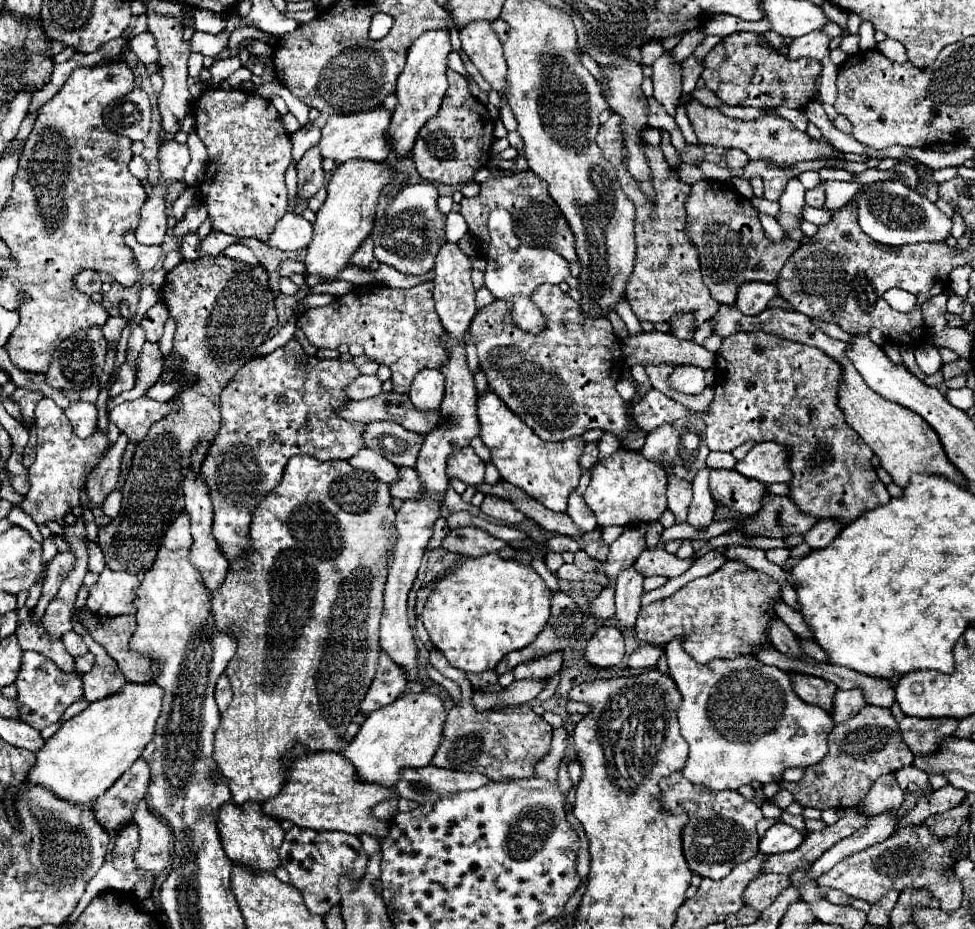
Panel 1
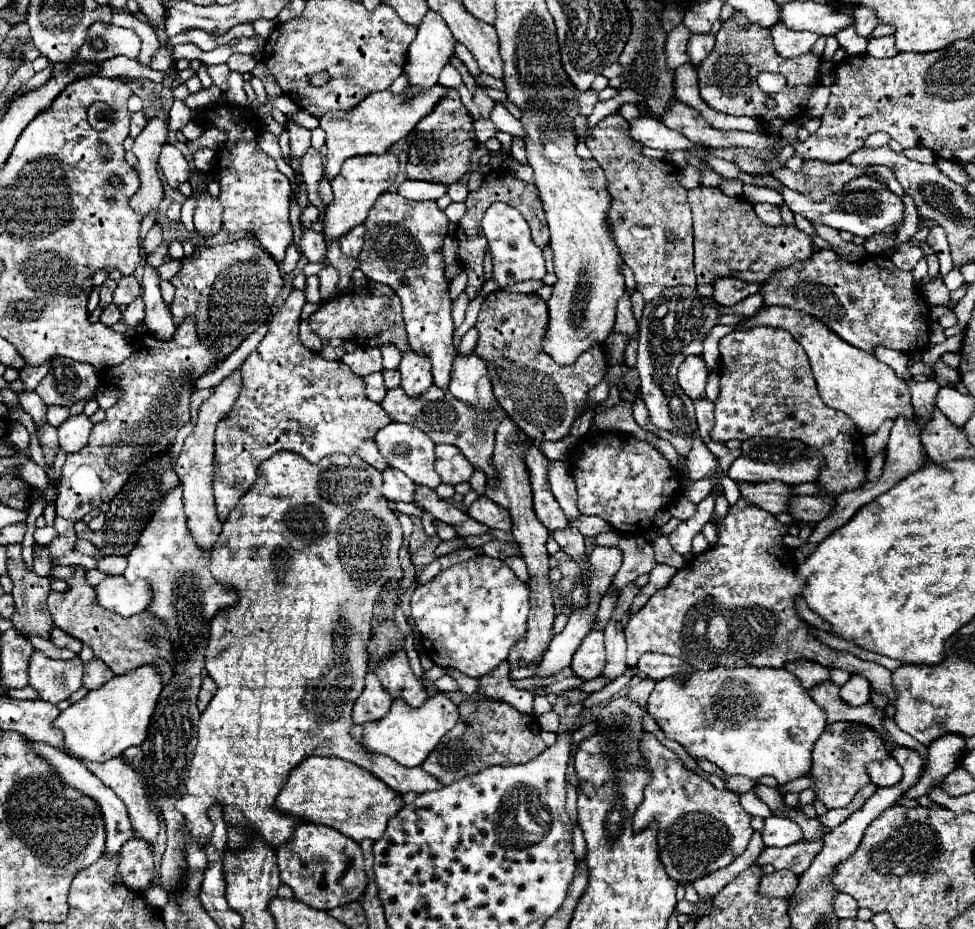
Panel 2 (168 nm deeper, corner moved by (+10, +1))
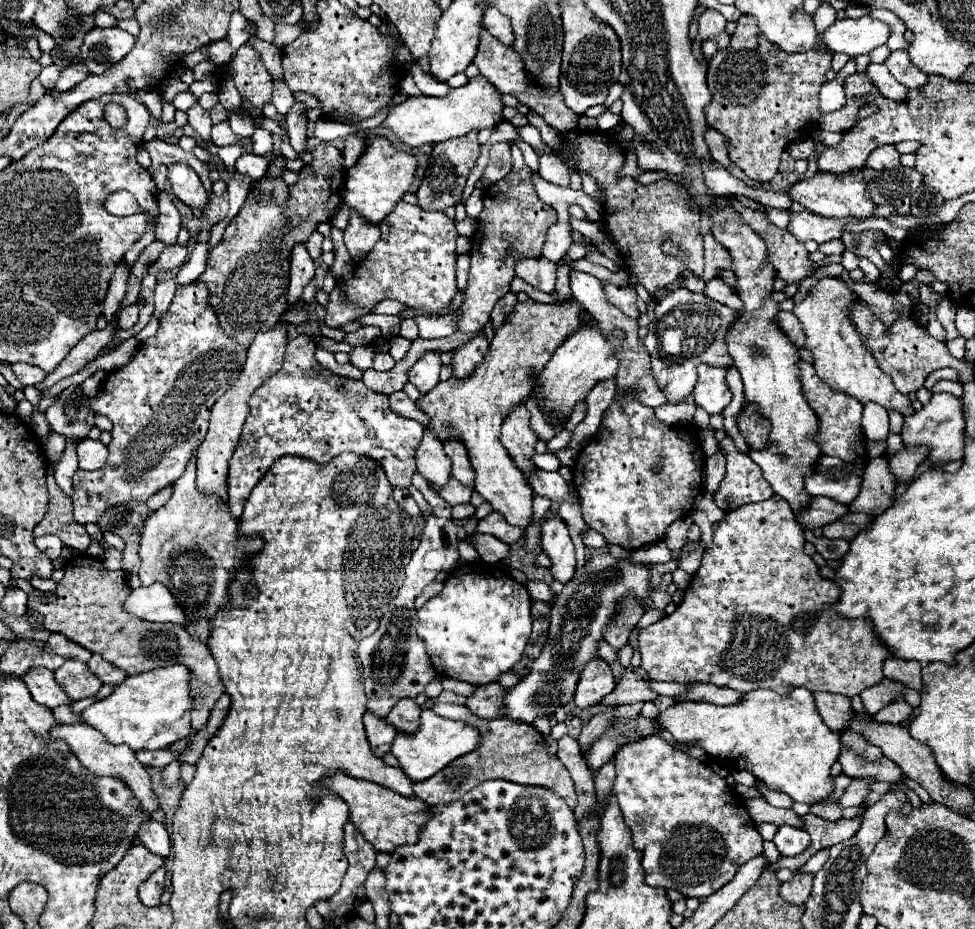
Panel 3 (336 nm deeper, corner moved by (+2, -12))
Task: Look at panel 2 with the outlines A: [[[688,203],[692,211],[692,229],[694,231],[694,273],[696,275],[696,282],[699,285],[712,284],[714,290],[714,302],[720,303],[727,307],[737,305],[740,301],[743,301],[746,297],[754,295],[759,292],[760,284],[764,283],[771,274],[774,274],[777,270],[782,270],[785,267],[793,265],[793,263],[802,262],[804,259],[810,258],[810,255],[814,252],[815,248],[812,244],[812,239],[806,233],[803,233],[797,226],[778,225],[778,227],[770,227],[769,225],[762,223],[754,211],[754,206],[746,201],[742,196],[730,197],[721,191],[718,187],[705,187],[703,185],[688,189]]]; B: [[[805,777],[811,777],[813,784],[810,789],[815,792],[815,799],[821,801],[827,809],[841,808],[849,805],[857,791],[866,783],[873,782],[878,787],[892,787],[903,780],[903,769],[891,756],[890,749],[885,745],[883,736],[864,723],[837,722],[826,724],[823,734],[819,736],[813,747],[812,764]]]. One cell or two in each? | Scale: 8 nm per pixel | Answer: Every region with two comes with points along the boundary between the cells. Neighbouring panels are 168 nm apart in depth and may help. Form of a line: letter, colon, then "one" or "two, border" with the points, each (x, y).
A: two, border (711, 283), (717, 278), (732, 276), (759, 284)
B: two, border (890, 756), (881, 760), (873, 760), (866, 766), (866, 773), (870, 781)

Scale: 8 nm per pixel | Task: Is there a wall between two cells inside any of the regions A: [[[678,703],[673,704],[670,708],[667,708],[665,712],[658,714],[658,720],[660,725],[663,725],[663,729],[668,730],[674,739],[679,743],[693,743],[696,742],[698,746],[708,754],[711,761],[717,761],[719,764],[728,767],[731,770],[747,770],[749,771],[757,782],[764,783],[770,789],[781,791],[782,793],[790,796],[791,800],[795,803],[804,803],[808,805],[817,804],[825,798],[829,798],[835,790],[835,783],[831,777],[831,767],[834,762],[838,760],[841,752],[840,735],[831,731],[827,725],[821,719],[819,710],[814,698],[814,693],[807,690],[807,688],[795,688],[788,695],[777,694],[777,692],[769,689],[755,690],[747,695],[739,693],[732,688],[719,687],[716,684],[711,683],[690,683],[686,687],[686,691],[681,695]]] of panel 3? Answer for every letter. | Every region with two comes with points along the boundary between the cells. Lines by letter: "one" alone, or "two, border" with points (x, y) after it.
A: two, border (745, 694), (744, 698), (738, 703), (726, 705), (682, 699)

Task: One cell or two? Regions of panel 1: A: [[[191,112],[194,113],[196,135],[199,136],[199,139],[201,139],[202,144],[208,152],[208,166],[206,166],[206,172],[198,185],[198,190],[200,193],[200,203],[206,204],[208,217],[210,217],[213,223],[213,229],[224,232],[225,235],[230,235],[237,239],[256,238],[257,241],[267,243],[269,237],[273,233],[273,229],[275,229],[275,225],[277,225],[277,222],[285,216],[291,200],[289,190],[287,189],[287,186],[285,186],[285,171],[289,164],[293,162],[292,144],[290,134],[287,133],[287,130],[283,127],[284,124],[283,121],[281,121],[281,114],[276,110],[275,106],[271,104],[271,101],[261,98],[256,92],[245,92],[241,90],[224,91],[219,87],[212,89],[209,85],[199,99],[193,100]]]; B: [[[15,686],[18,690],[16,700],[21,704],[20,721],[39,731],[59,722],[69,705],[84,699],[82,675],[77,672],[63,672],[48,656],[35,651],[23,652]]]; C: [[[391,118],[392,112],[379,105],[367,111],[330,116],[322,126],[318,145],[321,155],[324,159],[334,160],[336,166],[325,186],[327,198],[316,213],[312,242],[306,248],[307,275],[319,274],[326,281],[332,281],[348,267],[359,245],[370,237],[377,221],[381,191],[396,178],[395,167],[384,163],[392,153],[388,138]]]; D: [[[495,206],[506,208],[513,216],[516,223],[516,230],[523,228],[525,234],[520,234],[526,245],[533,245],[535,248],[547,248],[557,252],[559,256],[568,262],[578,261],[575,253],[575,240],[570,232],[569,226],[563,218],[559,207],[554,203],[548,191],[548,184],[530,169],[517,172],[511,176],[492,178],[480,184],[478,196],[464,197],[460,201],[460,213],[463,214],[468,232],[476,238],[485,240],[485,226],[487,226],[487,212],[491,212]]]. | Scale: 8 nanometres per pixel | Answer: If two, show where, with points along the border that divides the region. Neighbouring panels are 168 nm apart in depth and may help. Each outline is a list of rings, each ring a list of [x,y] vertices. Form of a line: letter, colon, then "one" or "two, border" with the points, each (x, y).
A: one
B: one
C: two, border (383, 162), (348, 159), (336, 165)
D: one

